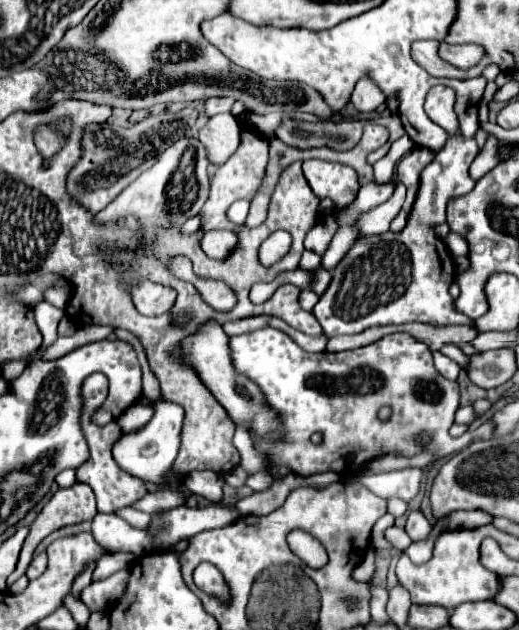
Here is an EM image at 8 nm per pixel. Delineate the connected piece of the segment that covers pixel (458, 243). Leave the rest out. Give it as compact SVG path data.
M450 232L450 234L444 238L444 242L446 242L446 246L448 246L448 250L450 250L450 254L452 254L454 258L468 254L468 244L466 244L466 240L464 240L462 236Z

